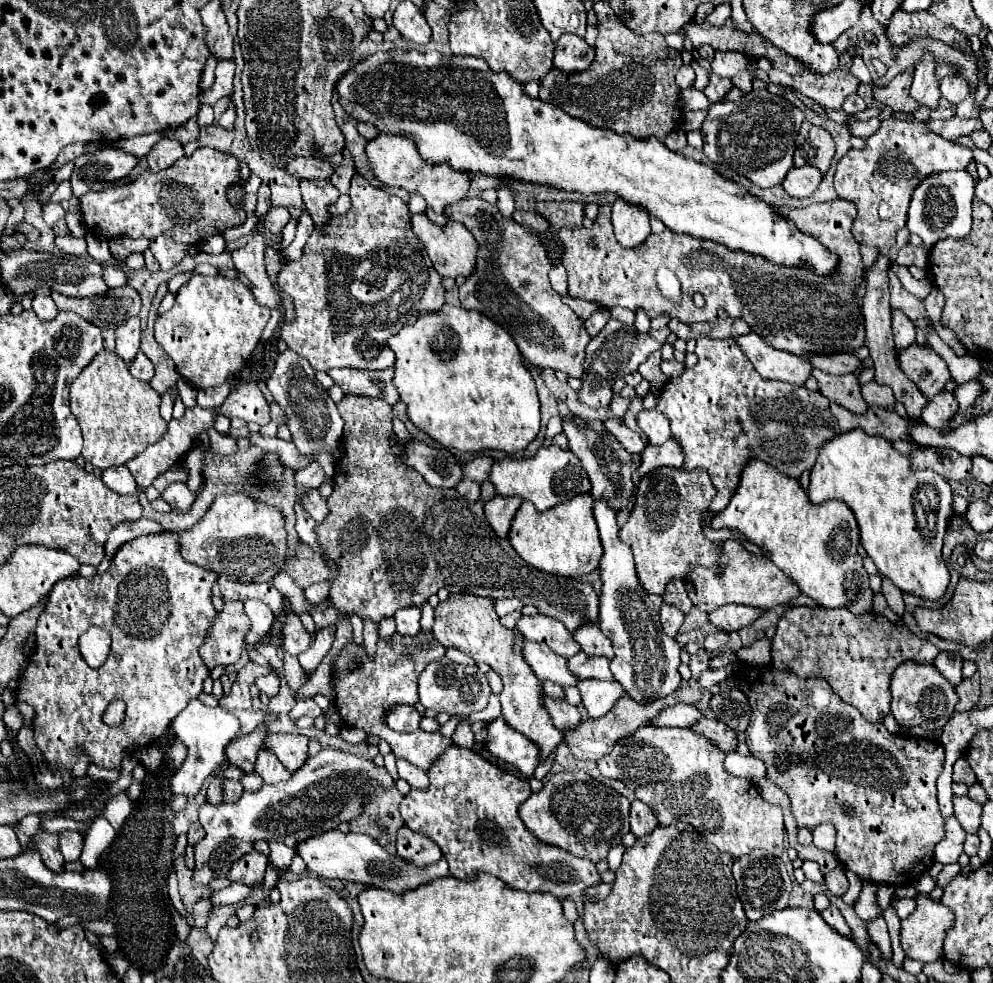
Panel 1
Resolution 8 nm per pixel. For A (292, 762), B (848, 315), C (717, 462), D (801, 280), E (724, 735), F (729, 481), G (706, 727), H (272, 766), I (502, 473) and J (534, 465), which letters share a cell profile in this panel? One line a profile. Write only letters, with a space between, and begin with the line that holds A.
A
B D
C F
E G
H
I J

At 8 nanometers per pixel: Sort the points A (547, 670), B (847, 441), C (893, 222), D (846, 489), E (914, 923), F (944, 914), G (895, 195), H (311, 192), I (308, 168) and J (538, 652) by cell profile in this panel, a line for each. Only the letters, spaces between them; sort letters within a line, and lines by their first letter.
A J
B D
C G
E F
H
I

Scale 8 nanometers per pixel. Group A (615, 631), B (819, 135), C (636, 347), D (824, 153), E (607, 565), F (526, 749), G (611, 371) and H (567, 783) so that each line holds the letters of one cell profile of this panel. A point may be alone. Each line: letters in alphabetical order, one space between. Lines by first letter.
A E
B D
C G
F
H

